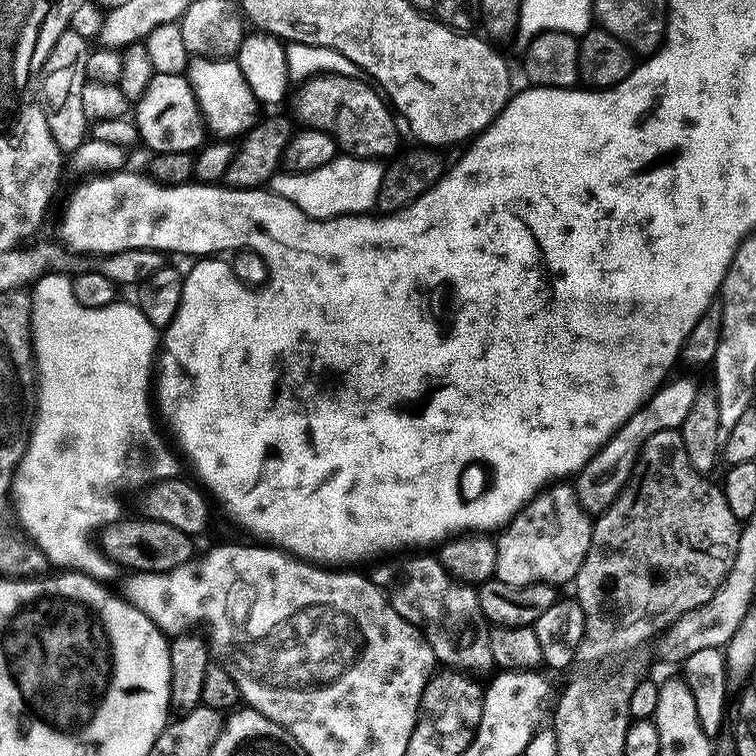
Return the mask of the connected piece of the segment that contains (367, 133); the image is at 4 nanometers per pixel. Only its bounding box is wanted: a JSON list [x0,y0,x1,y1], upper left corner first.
[292,74,397,158]

